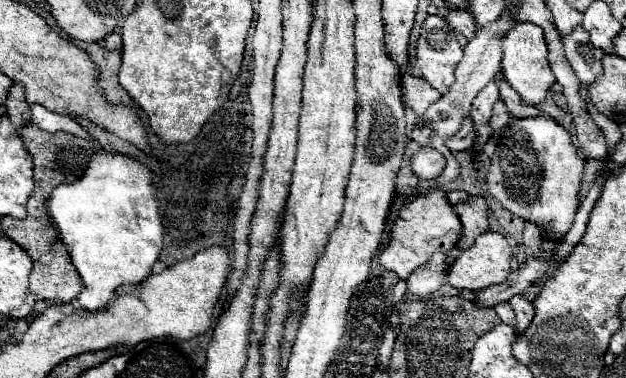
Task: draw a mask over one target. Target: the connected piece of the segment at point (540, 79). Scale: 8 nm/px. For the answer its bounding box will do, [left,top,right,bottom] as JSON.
[501,23,555,105]

